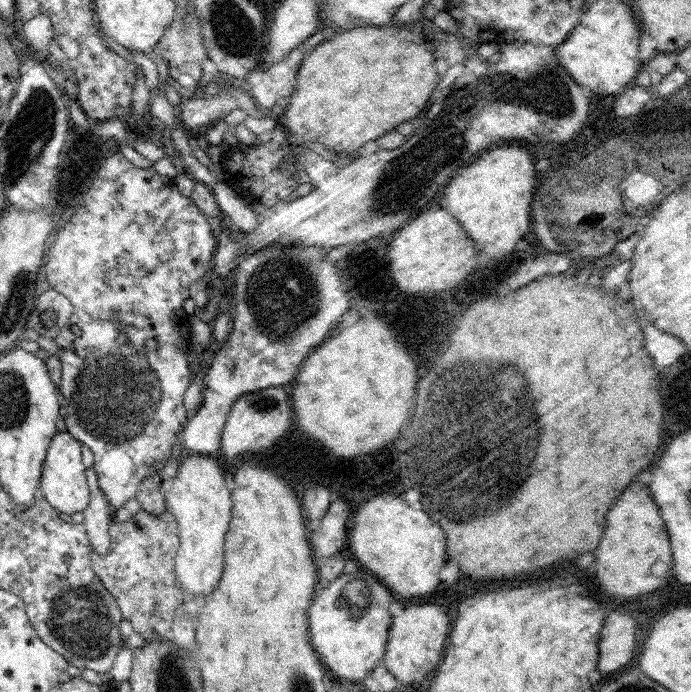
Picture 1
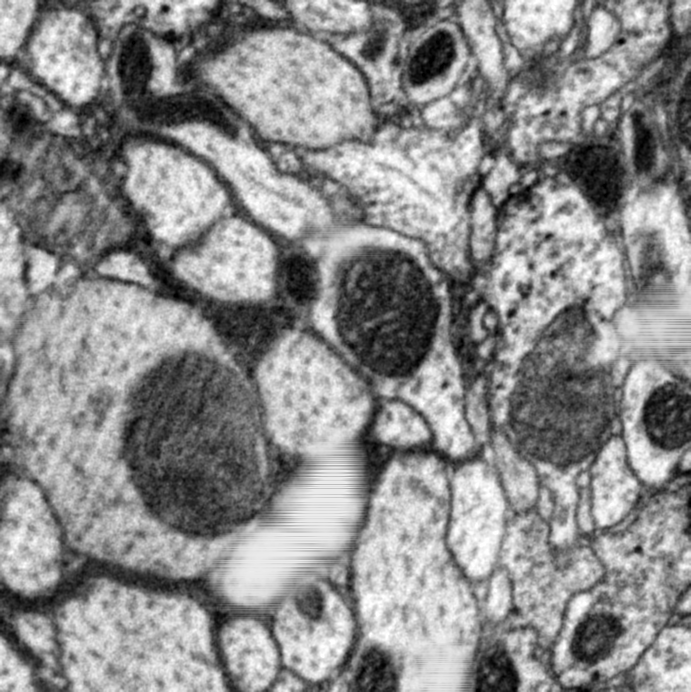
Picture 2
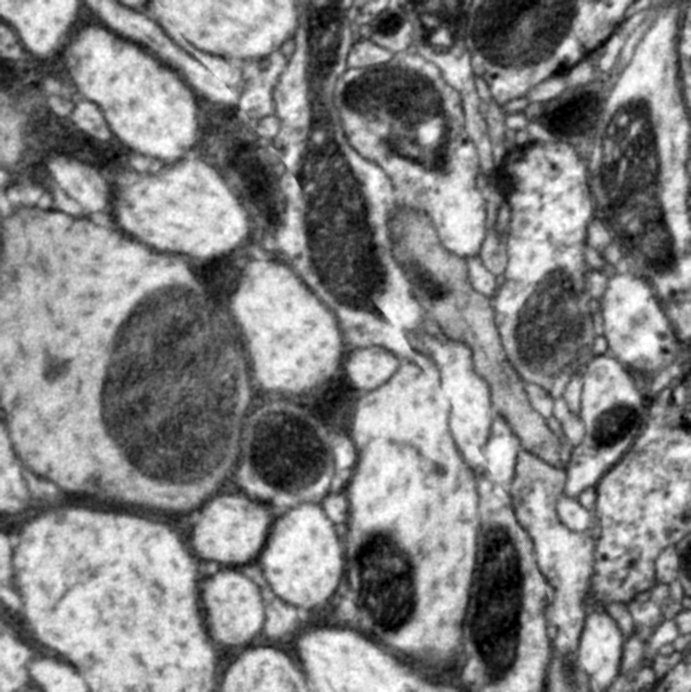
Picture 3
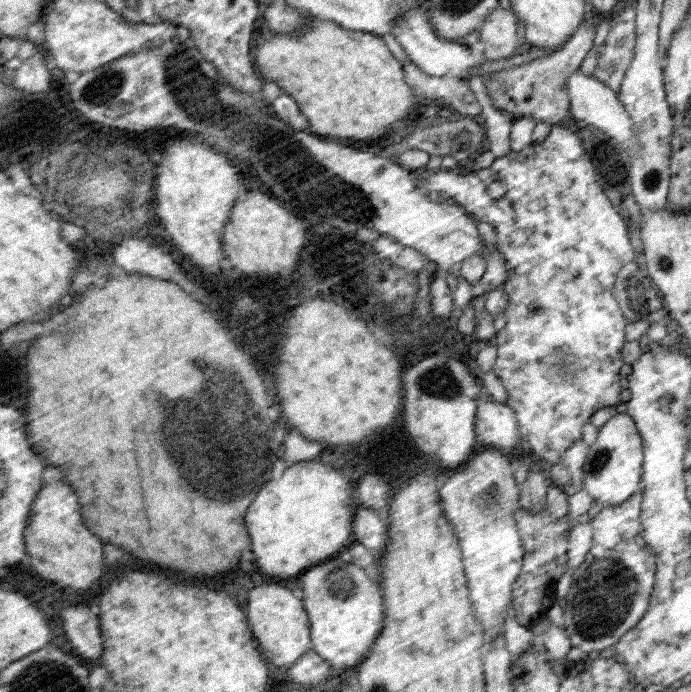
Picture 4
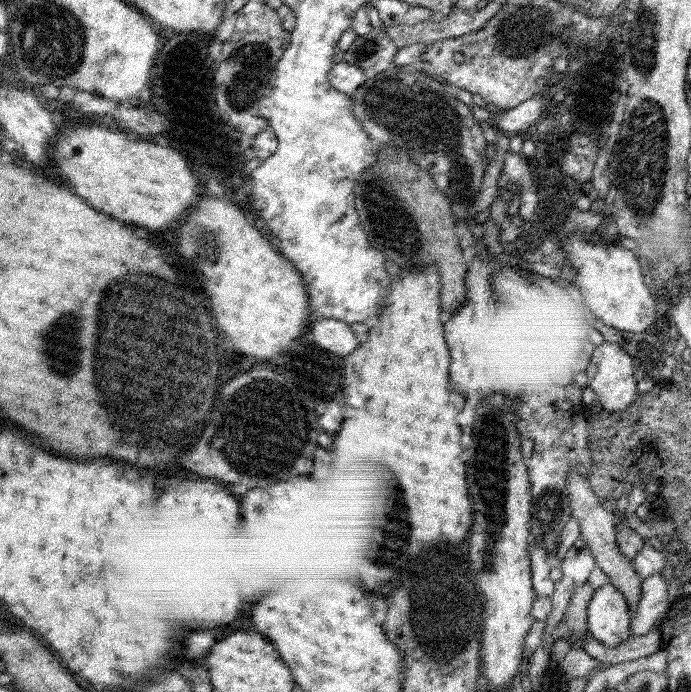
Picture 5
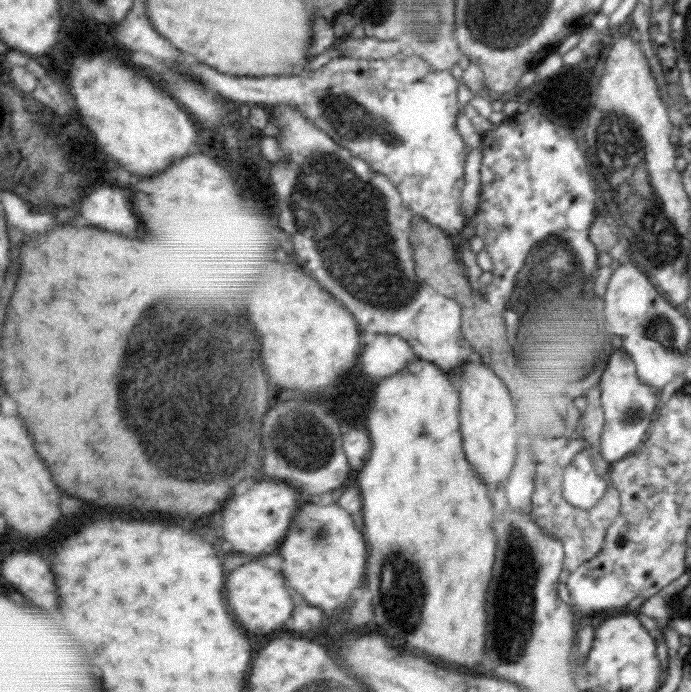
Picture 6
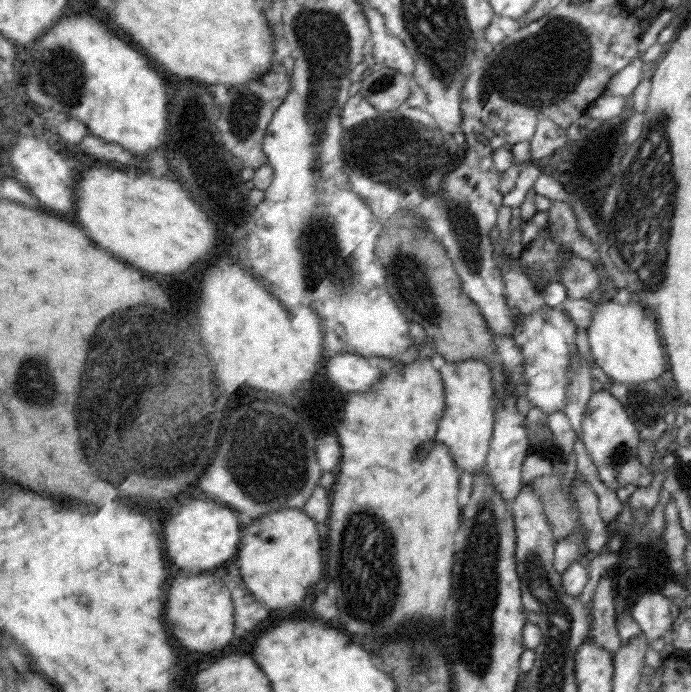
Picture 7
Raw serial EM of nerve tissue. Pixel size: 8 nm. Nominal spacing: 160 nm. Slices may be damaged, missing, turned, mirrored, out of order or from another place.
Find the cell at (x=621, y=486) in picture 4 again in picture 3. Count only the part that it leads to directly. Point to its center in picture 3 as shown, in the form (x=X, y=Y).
(x=613, y=411)

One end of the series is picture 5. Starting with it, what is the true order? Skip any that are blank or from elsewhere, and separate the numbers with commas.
5, 7, 3, 6, 2, 1, 4

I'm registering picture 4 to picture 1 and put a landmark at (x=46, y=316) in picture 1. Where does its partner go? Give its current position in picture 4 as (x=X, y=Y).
(x=632, y=287)

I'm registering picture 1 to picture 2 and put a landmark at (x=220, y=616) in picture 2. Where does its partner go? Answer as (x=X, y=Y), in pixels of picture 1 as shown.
(x=458, y=597)

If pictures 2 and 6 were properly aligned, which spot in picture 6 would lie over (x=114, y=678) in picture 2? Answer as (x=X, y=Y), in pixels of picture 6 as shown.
(x=140, y=637)

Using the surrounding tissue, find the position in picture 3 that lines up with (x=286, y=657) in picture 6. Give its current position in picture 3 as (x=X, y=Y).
(x=268, y=673)

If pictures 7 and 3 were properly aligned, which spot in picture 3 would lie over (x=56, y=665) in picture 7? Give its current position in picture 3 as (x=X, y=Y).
(x=79, y=663)

